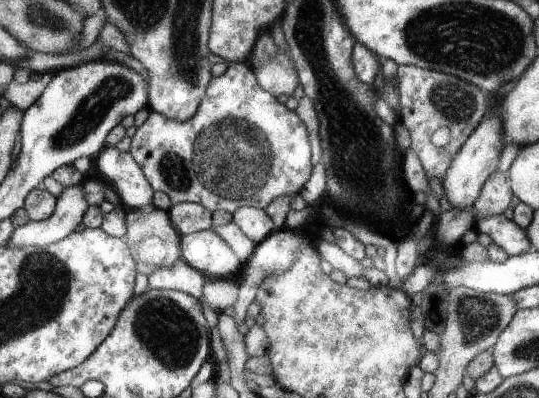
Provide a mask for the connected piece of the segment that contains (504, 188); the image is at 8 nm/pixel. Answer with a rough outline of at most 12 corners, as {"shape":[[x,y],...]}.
{"shape":[[501,171],[491,176],[473,204],[481,217],[503,215],[513,202]]}

